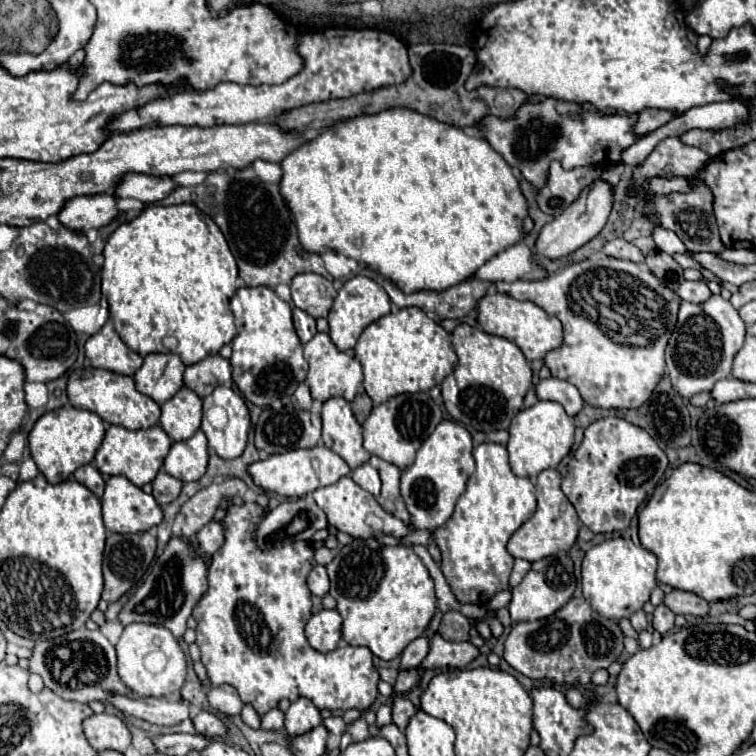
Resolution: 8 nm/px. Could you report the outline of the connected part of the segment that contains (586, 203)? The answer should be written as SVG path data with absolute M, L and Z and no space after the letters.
M602 178L594 180L588 188L584 188L580 192L580 196L560 214L556 216L552 222L548 222L536 242L536 262L540 262L542 258L562 258L572 254L574 250L578 250L580 246L584 246L586 242L590 242L606 224L610 212L612 212L612 200L614 200L614 188L604 182Z

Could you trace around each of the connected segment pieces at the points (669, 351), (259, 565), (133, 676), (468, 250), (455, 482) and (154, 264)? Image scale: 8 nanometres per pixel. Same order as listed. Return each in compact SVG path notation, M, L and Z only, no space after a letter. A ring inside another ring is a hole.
M710 296L702 304L680 302L678 322L672 330L672 338L666 348L666 372L674 384L674 390L684 398L698 392L710 392L712 386L730 376L732 358L744 344L746 324L738 316L738 310L722 296Z
M244 502L242 506L230 506L230 508L228 508L228 512L226 512L226 516L224 516L224 520L222 520L222 526L224 526L224 544L222 544L222 546L218 548L218 552L212 556L210 568L208 568L208 590L204 592L204 596L198 600L198 604L196 604L194 610L192 610L192 616L194 616L194 620L196 620L196 644L198 644L200 652L202 652L202 664L204 664L204 668L206 668L206 674L208 674L208 680L210 680L210 688L216 688L216 686L220 686L220 684L230 684L230 686L234 686L234 688L238 690L242 702L252 704L258 714L266 714L268 710L276 708L282 698L288 698L290 702L294 702L294 700L298 700L300 696L310 698L310 700L316 704L318 710L324 710L324 708L328 708L328 710L336 710L336 708L340 708L340 710L350 710L350 708L356 708L356 710L360 710L360 712L368 710L370 704L374 702L376 694L378 694L378 688L376 688L376 686L378 686L378 680L380 680L380 676L378 676L378 672L376 672L376 668L374 668L374 664L372 664L372 652L370 652L368 648L350 646L350 644L344 644L344 642L342 642L342 646L338 646L338 648L334 650L334 654L318 654L318 652L308 644L308 640L306 640L306 636L304 636L304 626L306 626L306 622L308 622L308 618L310 618L310 608L312 608L312 600L310 600L310 598L312 598L312 594L310 594L310 590L308 590L306 578L308 578L308 574L312 572L312 568L316 566L314 548L312 548L310 542L300 540L300 542L294 542L294 544L286 544L286 546L282 546L282 548L260 550L260 548L256 546L256 526L262 522L262 518L264 518L266 514L268 514L268 508L262 508L262 506L256 504L256 502Z
M130 624L124 628L118 644L118 674L122 682L138 696L162 698L182 688L186 680L186 660L178 640L170 630L158 624Z
M388 108L374 116L356 116L350 120L342 120L342 122L326 128L314 140L298 146L294 152L290 152L280 162L280 166L282 166L280 192L282 192L290 212L294 214L294 222L298 228L298 238L300 238L302 248L306 248L308 252L316 252L316 254L334 250L348 258L366 262L370 268L378 270L382 276L394 280L398 284L398 288L406 288L406 292L419 290L441 292L452 288L454 284L460 284L462 280L470 278L486 260L490 260L498 252L502 252L508 246L518 244L522 240L522 220L528 216L528 204L520 192L518 178L512 174L512 168L504 162L504 158L484 138L468 136L458 126L442 124L440 120L436 120L432 116L422 116L420 112L414 112L410 108ZM356 238L362 240L362 246L352 244Z
M442 420L416 452L416 462L404 468L400 476L400 494L410 514L410 524L414 528L430 532L440 528L452 516L456 500L464 492L466 480L472 472L474 472L474 458L472 458L470 432L458 422Z
M178 204L144 208L132 222L124 222L114 230L106 242L104 258L101 292L110 304L110 318L124 344L140 356L178 353L182 362L190 366L210 354L218 354L220 348L230 344L236 336L230 298L236 294L238 266L224 234L198 206Z

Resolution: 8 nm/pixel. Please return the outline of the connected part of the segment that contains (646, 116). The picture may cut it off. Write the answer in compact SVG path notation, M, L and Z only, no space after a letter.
M642 110L642 112L638 112L638 120L634 124L634 134L636 136L650 134L650 132L658 130L660 126L668 124L674 116L678 116L678 114L670 112L670 110Z

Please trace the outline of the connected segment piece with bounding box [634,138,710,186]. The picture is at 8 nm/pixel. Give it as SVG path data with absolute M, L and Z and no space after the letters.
M666 138L654 148L644 164L636 166L634 182L646 186L646 180L654 176L692 176L708 160L710 156L706 152L690 148L678 138Z

